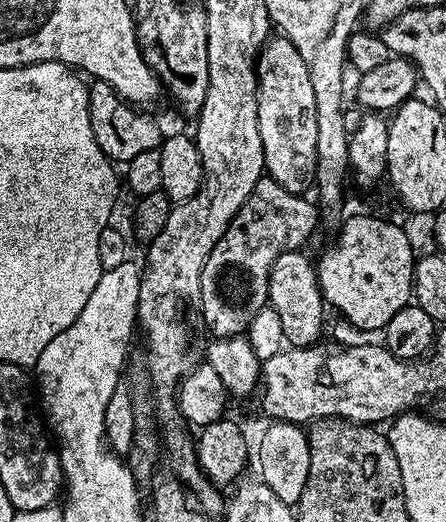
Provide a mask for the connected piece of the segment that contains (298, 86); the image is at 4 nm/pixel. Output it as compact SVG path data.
M283 35L269 36L256 58L256 98L258 131L262 135L267 176L273 177L286 191L307 194L316 179L318 151L318 103L310 84L310 71L298 55L298 47Z

